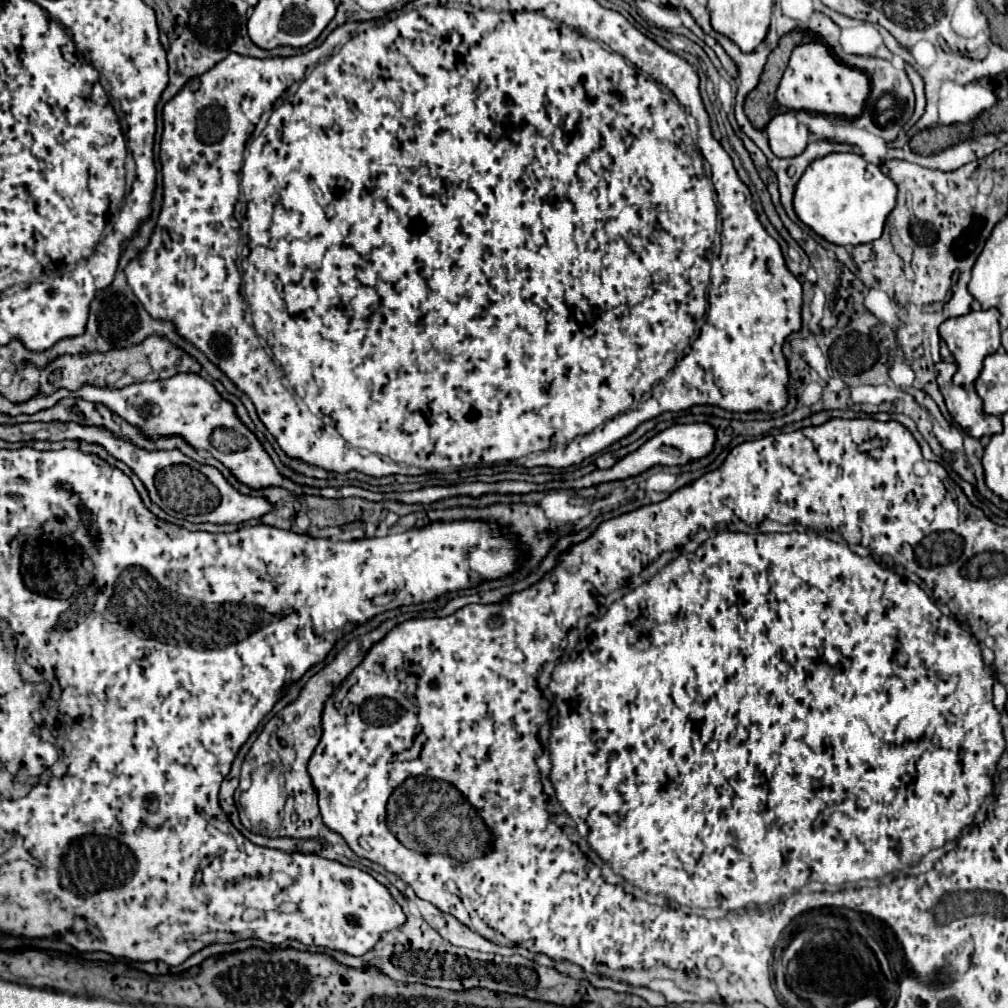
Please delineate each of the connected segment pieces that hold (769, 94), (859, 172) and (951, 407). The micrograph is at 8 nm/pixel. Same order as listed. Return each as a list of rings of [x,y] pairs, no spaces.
[[[794,29],[790,33],[786,33],[778,47],[770,51],[768,55],[768,63],[764,67],[764,73],[760,77],[760,83],[758,87],[748,93],[746,97],[746,103],[744,103],[744,109],[746,109],[746,115],[750,119],[750,123],[756,127],[756,129],[764,129],[768,125],[768,121],[776,115],[778,111],[778,103],[776,103],[776,89],[778,89],[778,83],[782,79],[782,73],[788,65],[788,59],[790,59],[790,53],[796,45],[804,43],[806,39],[806,33],[804,29]]]
[[[830,153],[816,159],[802,175],[794,193],[794,209],[802,223],[834,245],[854,247],[874,243],[884,231],[884,223],[896,207],[896,183],[858,153]]]
[[[938,363],[938,383],[944,395],[946,407],[952,419],[972,437],[996,435],[1002,431],[1002,421],[994,415],[982,411],[982,399],[974,389],[962,389],[952,385],[952,375],[956,373],[956,363]]]

